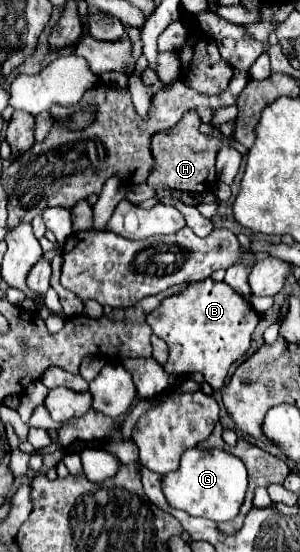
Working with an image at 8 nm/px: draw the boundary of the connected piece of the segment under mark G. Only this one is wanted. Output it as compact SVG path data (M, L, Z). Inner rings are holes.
M190 448L180 460L180 468L164 476L162 488L170 506L188 512L194 518L208 518L214 522L232 520L238 514L238 508L244 500L248 486L244 464L222 450L198 450Z

